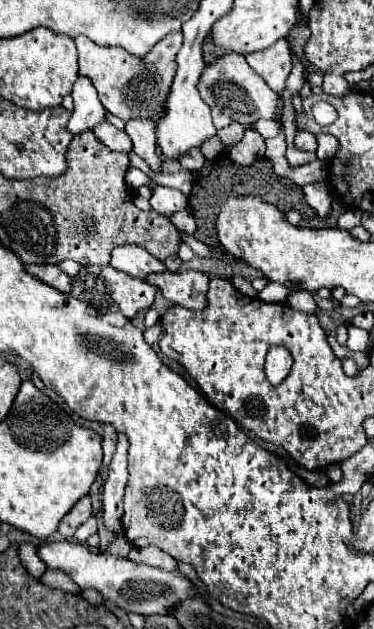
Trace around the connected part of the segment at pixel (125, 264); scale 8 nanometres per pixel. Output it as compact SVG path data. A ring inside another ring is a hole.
M118 245L112 249L110 265L118 271L128 273L136 279L146 279L152 273L168 271L160 259L154 259L144 247L138 245Z

